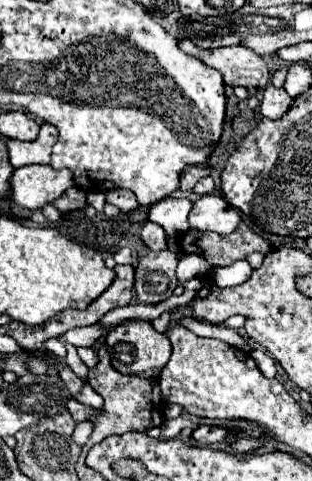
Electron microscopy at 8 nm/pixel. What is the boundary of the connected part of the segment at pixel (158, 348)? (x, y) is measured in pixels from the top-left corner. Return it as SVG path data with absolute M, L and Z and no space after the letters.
M137 319L121 321L113 329L109 329L105 335L105 345L111 357L111 365L121 375L137 375L143 379L157 379L171 355L169 337L165 333L157 333L149 321L137 321Z

